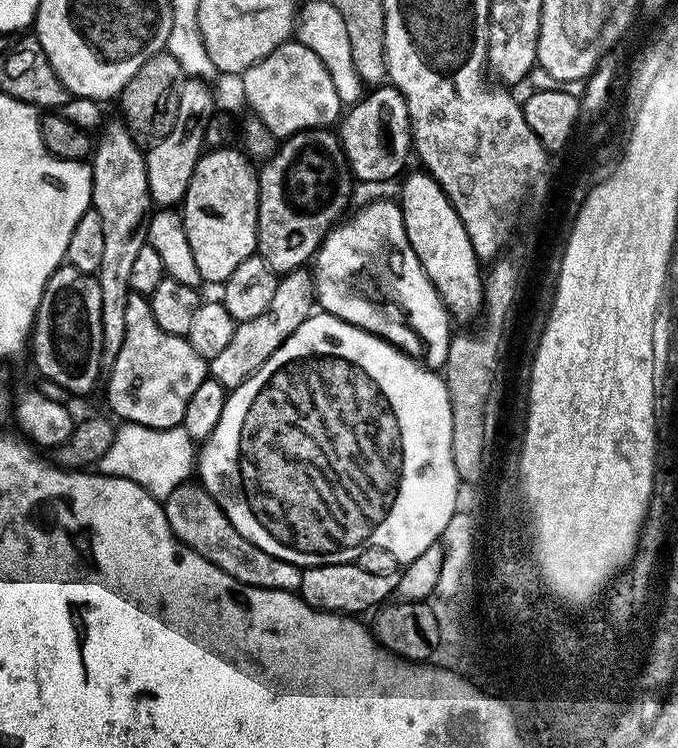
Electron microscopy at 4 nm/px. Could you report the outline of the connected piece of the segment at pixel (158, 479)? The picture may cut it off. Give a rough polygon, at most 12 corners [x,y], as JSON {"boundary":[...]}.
{"boundary":[[121,423],[98,465],[164,501],[189,483],[184,427]]}

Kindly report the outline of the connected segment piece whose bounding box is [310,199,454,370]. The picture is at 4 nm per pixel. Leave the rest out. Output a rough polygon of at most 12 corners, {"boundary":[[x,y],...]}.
{"boundary":[[376,200],[329,228],[315,303],[443,369],[454,328]]}

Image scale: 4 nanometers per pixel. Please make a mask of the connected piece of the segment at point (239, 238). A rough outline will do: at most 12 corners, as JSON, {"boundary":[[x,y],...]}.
{"boundary":[[239,147],[201,155],[182,201],[201,281],[256,252],[258,172]]}

